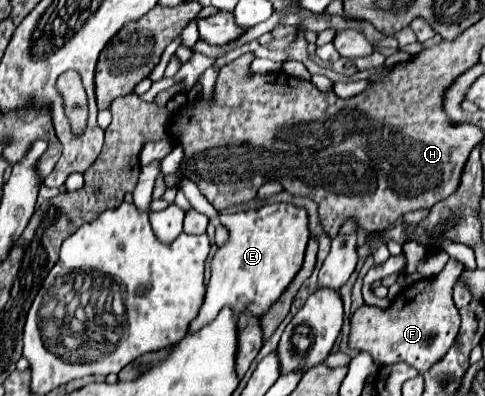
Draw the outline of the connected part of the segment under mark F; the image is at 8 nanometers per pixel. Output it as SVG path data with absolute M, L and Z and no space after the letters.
M450 259L444 267L444 271L440 271L436 277L430 279L422 279L416 281L412 287L406 287L388 309L380 309L374 305L362 305L356 309L356 313L350 319L350 335L348 335L348 347L356 349L356 351L364 351L370 353L372 359L378 365L392 365L392 363L400 363L406 361L408 365L416 367L418 371L426 371L430 369L434 363L438 363L450 349L450 345L454 343L458 329L460 329L460 313L452 301L452 289L454 283L458 281L462 273L462 265L456 259Z

